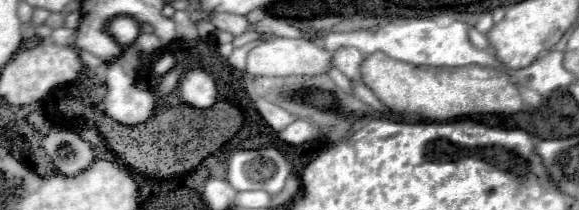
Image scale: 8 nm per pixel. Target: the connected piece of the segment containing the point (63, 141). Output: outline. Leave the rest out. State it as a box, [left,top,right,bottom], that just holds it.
[41,128,97,176]

